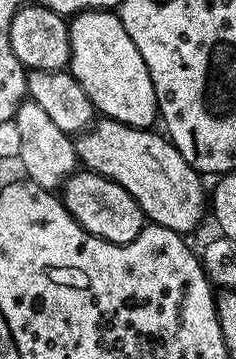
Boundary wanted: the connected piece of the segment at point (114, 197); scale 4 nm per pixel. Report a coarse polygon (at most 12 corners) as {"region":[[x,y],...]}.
{"region":[[77,170],[62,199],[87,232],[134,242],[144,211],[118,182]]}

